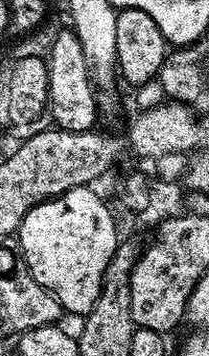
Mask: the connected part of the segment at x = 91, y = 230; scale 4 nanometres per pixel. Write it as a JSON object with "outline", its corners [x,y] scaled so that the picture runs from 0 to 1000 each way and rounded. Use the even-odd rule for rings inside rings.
{"outline":[[[368,522],[292,545],[282,556],[234,556],[225,567],[172,573],[124,598],[86,635],[81,669],[100,733],[134,742],[172,798],[249,820],[249,831],[268,831],[311,879],[411,885],[440,876],[440,854],[459,854],[459,831],[478,831],[517,730],[536,730],[574,677],[565,646],[545,638],[545,601],[507,581],[502,562],[450,537],[450,528]]]}

